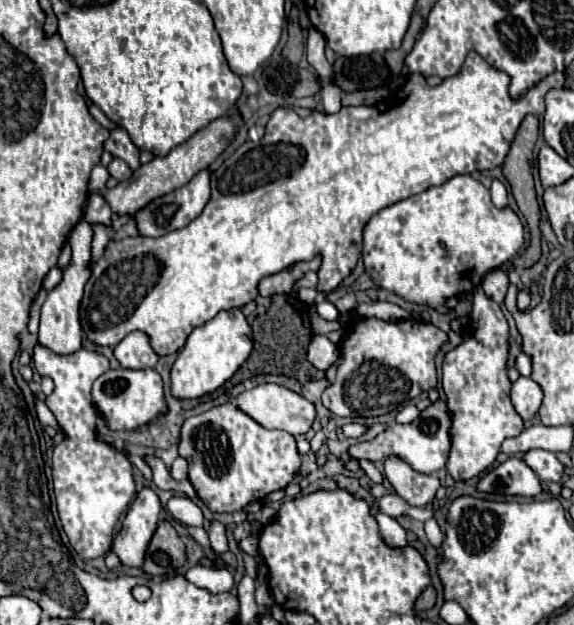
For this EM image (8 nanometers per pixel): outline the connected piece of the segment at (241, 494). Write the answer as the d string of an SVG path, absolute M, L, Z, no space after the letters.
M223 404L199 416L187 418L181 428L179 456L189 462L189 482L193 484L197 498L207 508L211 508L211 512L217 513L243 510L247 504L263 500L271 492L283 490L287 484L295 480L295 476L301 470L301 454L297 450L295 438L283 430L263 428L259 422L255 422L249 414L245 414L235 404Z

